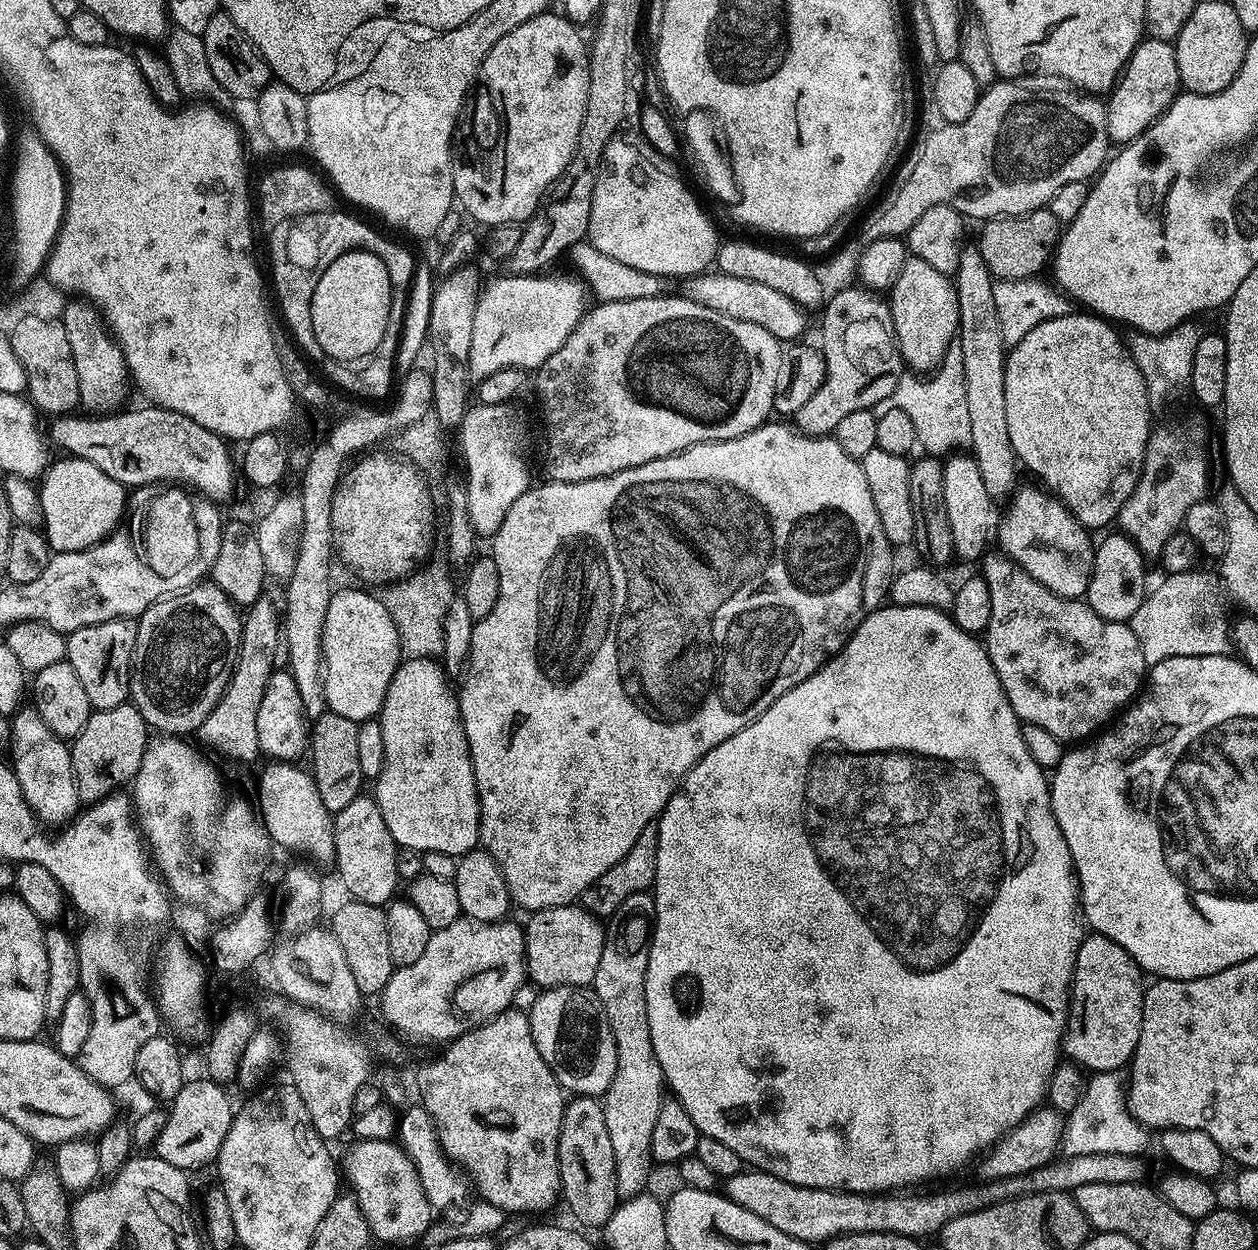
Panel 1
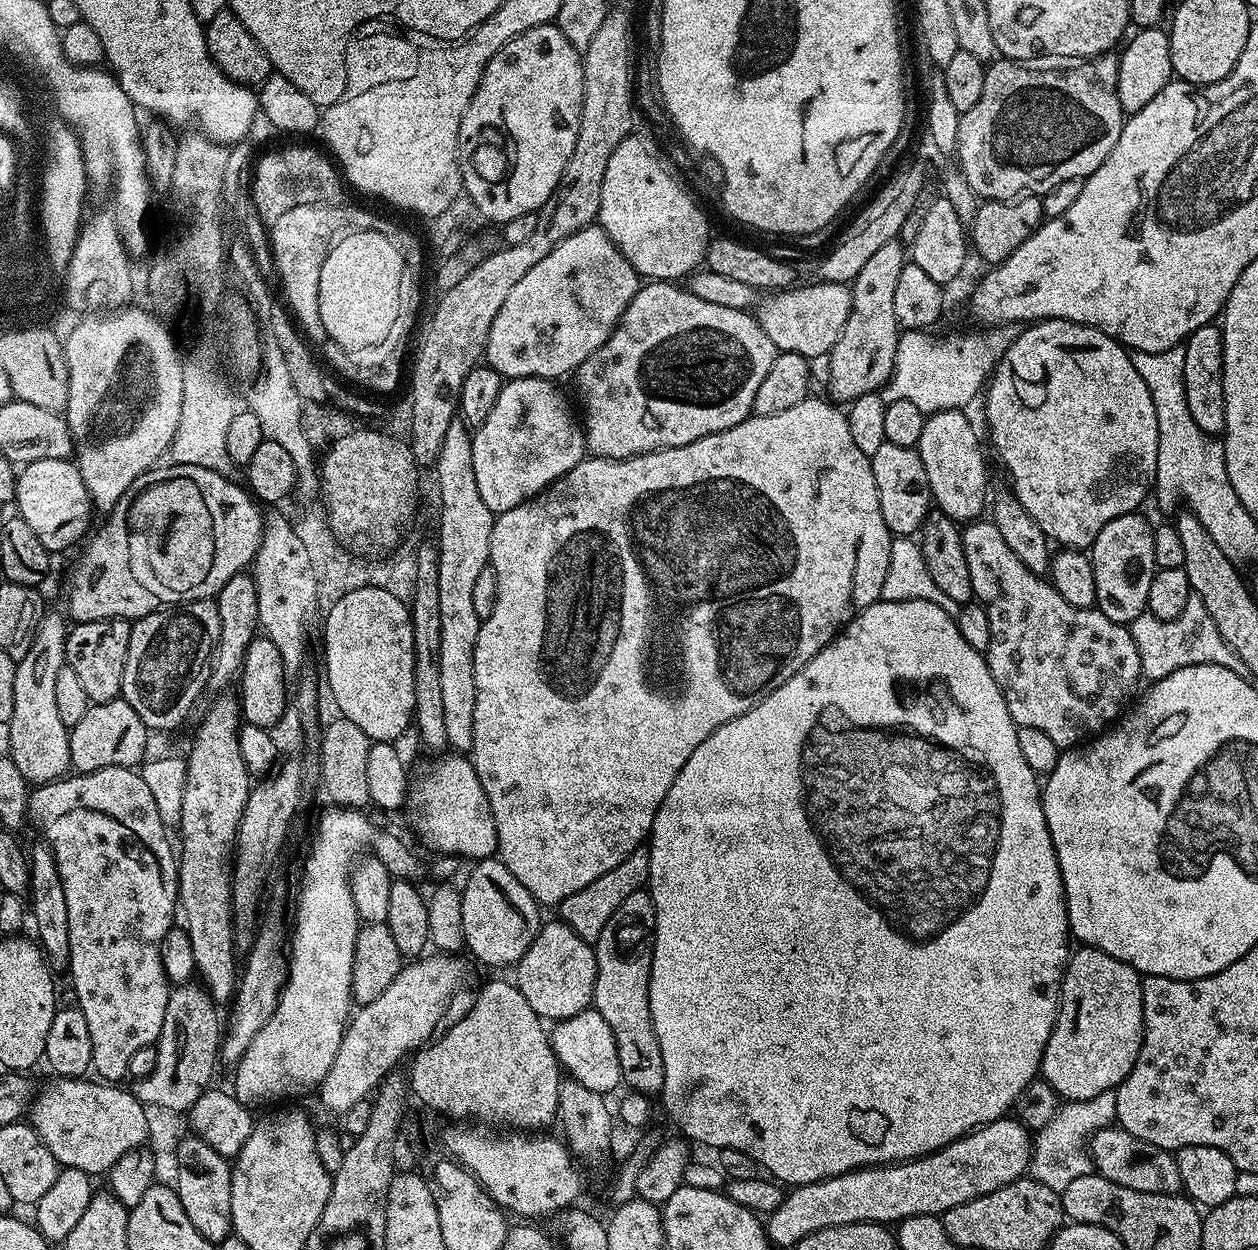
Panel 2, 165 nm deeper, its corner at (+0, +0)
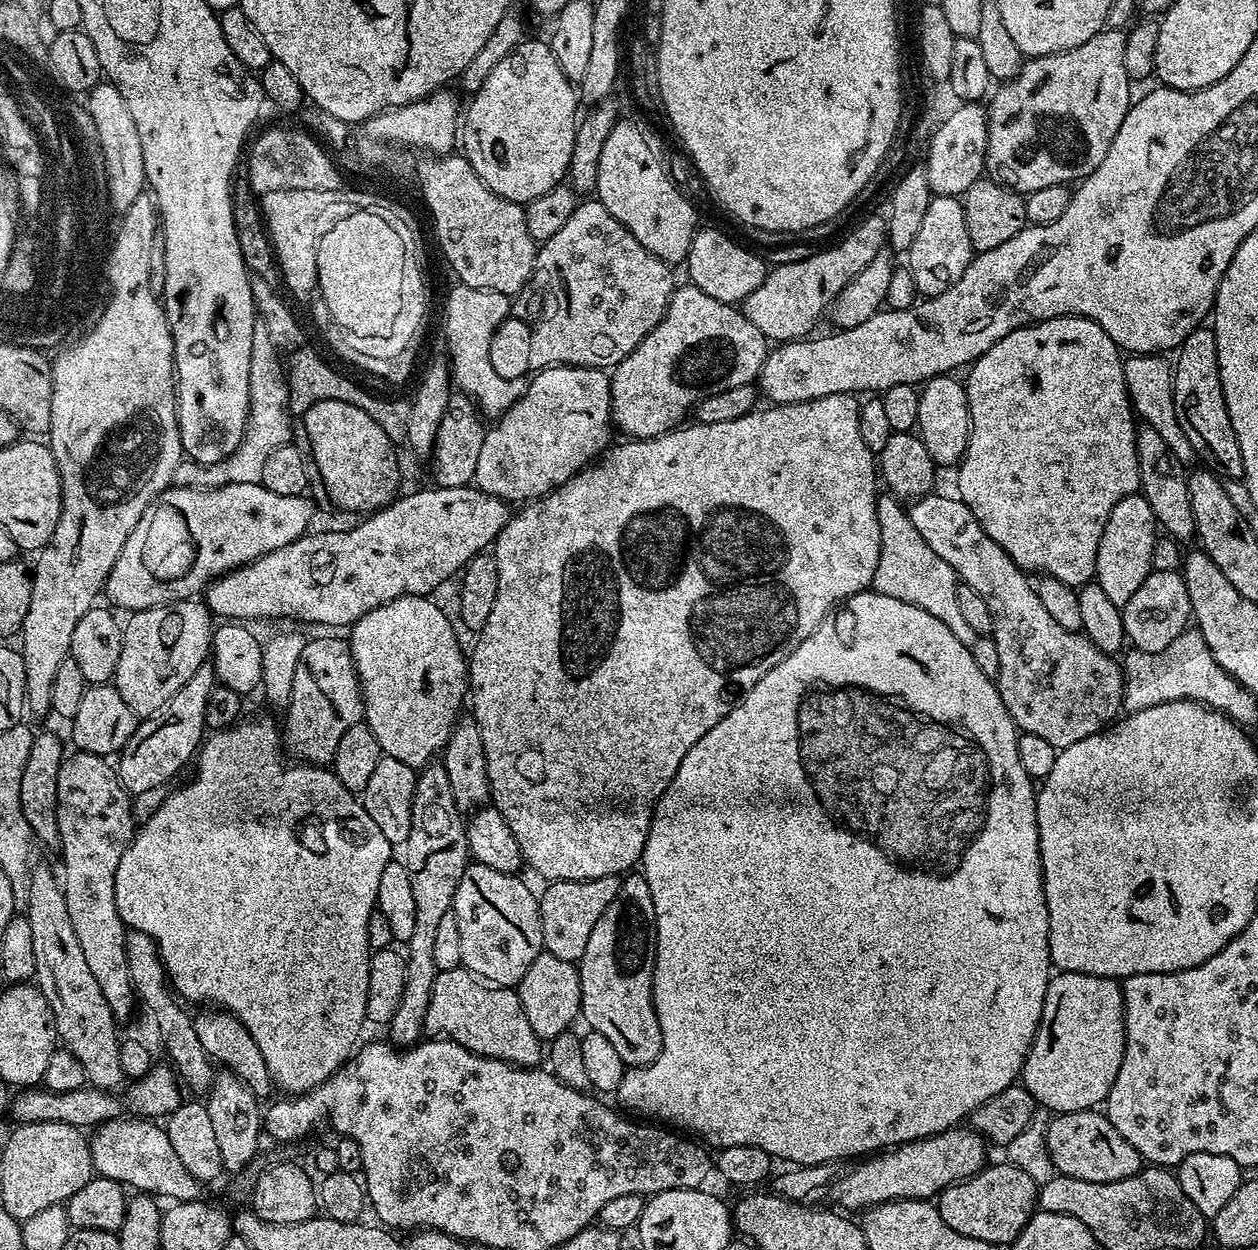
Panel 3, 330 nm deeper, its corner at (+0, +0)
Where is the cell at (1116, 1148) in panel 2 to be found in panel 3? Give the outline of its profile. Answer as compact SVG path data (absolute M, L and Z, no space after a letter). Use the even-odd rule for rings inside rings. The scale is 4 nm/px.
M1100 1110L1053 1115L1045 1132L1045 1146L1059 1175L1082 1178L1082 1182L1118 1182L1138 1174L1142 1167L1138 1150L1114 1130L1107 1115Z

